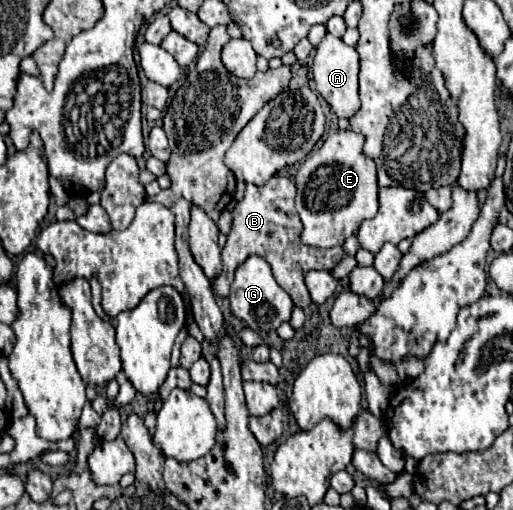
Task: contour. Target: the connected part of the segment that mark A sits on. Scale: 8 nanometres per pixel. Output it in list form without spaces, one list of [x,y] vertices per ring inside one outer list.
[[[326,34],[322,38],[322,42],[316,46],[312,74],[314,74],[316,90],[330,104],[330,108],[336,112],[336,116],[350,118],[360,108],[360,100],[358,100],[358,52],[352,46],[344,44],[342,38],[336,38],[332,34]]]

